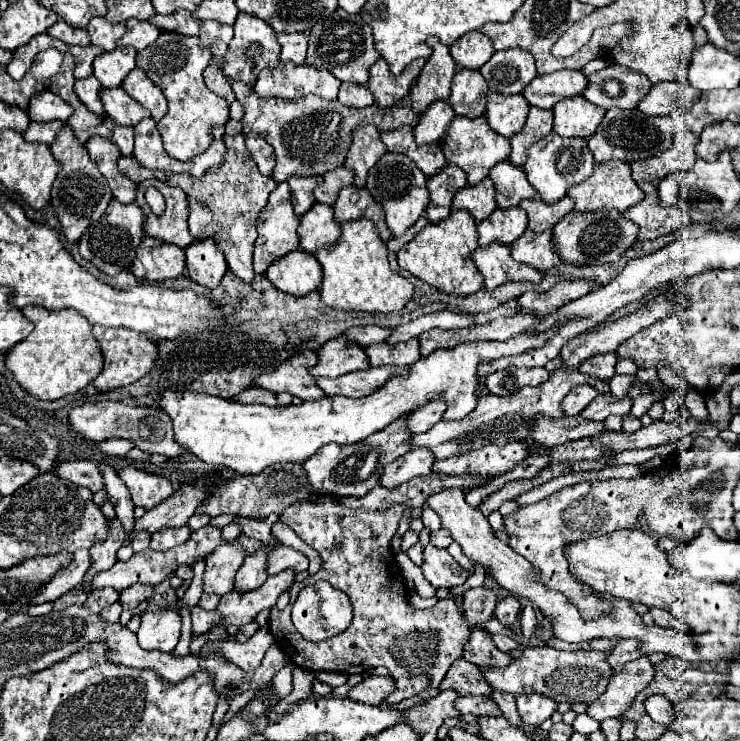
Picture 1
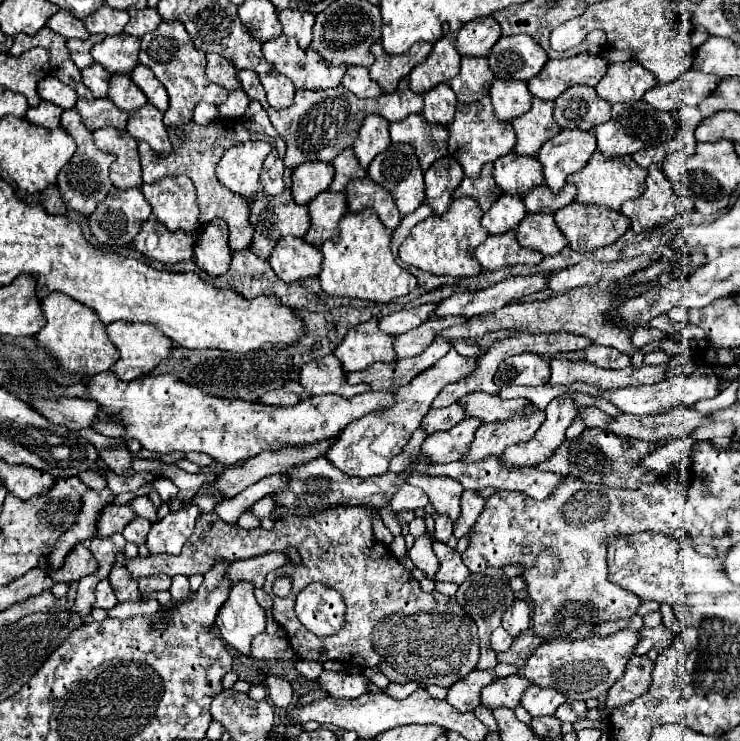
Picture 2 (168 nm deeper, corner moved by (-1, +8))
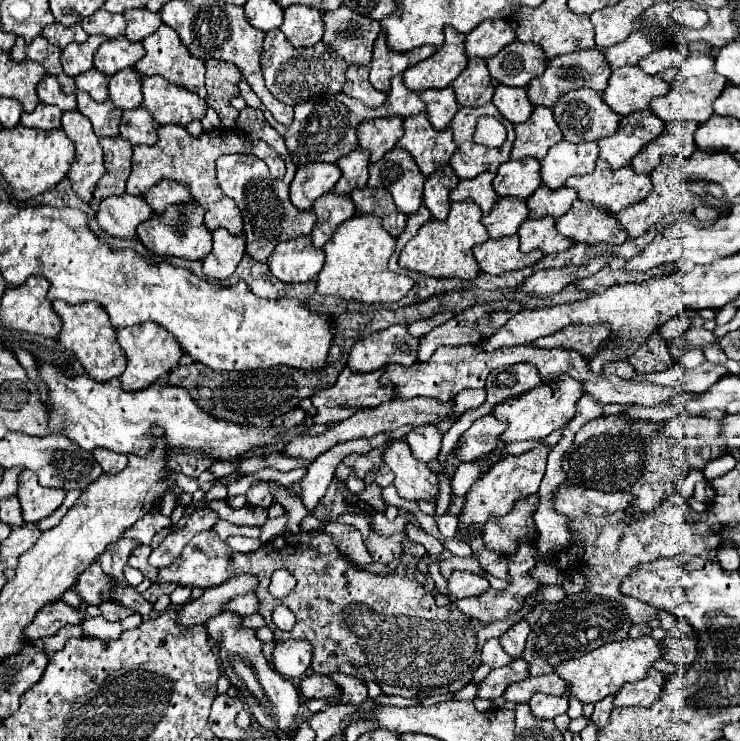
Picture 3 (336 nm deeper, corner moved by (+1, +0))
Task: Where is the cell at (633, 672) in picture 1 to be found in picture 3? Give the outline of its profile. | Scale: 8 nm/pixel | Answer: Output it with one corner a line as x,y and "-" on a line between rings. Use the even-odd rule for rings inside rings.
652,668
644,680
624,684
614,698
614,706
652,706
660,698
664,680
666,674

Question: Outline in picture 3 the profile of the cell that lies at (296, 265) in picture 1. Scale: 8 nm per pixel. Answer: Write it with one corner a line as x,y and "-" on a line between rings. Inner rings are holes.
298,236
288,242
280,242
270,256
270,272
288,284
316,280
324,266
324,252
314,248
310,236

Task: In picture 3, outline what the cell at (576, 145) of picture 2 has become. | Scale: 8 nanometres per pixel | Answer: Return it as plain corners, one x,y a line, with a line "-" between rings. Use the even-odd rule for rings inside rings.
558,142
554,144
546,158
542,160
542,182
550,190
558,190
564,186
566,178
578,174
590,174
598,160
598,144
596,142

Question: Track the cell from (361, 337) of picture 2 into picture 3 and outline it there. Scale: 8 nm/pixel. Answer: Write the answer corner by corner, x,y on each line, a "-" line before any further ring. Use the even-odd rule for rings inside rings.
396,324
358,340
350,352
348,366
354,372
374,372
388,364
410,366
418,362
416,354
418,338
414,338
406,326

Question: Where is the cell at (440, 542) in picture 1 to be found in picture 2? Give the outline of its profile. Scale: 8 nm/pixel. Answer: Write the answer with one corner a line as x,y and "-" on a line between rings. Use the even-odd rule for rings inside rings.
436,516
434,524
434,538
440,542
446,542
452,536
452,522
448,516

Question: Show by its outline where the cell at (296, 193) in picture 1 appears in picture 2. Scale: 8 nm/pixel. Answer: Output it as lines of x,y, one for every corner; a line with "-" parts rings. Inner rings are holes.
308,162
292,170
292,196
298,204
308,204
316,194
324,192
334,176
332,164

